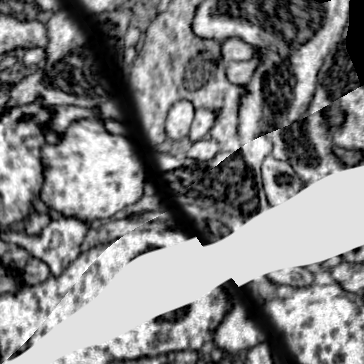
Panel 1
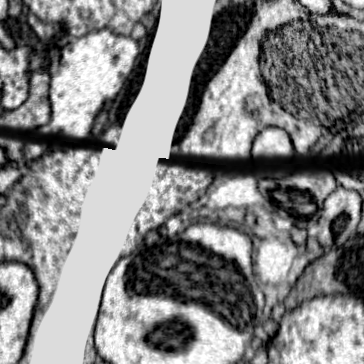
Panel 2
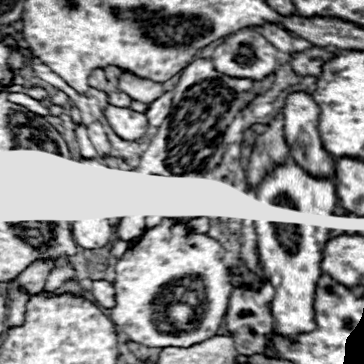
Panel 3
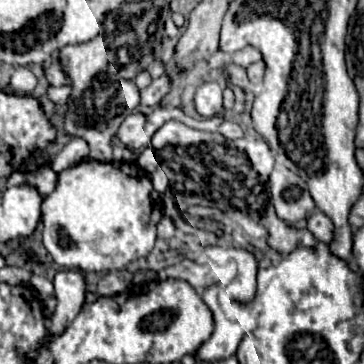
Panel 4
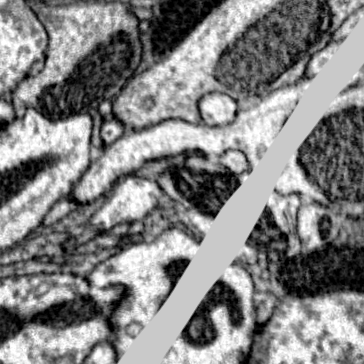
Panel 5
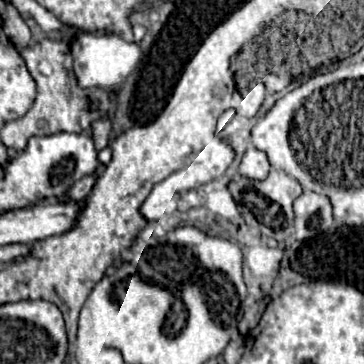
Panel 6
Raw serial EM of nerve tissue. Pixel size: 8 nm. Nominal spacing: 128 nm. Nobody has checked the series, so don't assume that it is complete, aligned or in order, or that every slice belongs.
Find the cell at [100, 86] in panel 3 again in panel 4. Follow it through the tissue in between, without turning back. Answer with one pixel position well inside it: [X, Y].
[244, 58]

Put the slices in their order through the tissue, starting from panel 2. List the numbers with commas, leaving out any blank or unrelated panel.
2, 6, 5, 1, 4, 3

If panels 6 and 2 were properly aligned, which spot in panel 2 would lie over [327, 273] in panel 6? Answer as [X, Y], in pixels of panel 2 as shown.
[346, 274]

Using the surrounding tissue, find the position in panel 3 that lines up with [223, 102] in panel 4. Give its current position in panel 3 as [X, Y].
[136, 109]

